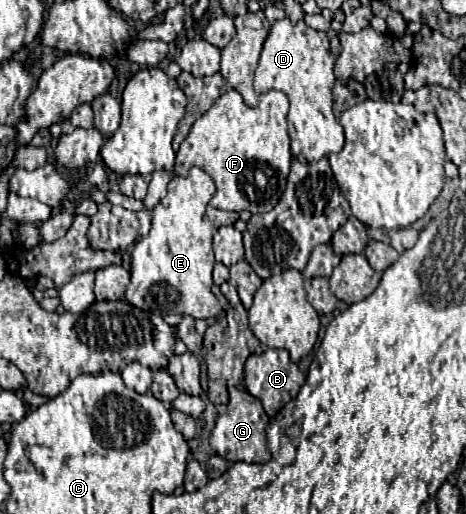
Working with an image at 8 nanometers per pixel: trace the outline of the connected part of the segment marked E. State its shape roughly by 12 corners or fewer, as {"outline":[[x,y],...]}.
{"outline":[[172,177],[134,245],[126,303],[212,319],[216,185]]}

